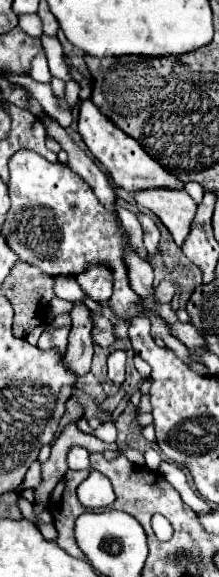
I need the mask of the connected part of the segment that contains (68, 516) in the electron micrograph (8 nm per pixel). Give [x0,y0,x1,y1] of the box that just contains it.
[48,469,87,561]

